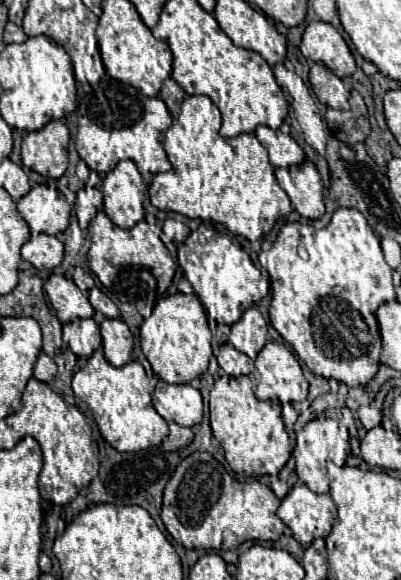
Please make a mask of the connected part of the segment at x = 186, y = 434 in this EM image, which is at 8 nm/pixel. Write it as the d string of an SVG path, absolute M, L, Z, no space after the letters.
M170 422L168 426L170 426L170 434L162 442L162 448L166 448L166 452L174 452L174 450L180 450L180 448L186 448L192 442L194 434L192 434L190 428L180 426L176 422Z

